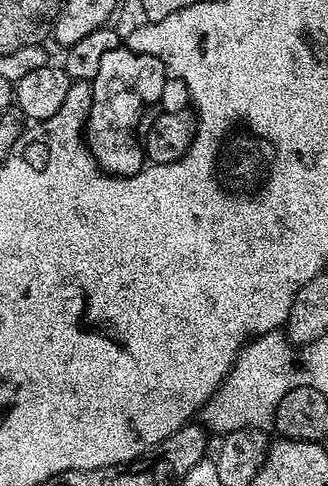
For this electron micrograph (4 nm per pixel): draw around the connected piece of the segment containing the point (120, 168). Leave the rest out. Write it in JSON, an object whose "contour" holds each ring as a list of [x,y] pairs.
{"contour":[[[125,44],[116,47],[115,50],[111,50],[110,53],[106,53],[106,56],[102,57],[98,73],[90,81],[92,86],[92,106],[83,135],[89,148],[89,153],[91,153],[93,160],[96,161],[103,172],[108,175],[134,176],[144,168],[144,145],[139,132],[138,136],[136,132],[145,102],[144,96],[163,95],[167,86],[167,75],[169,75],[169,69],[161,59],[145,53],[131,51],[128,45]]]}

